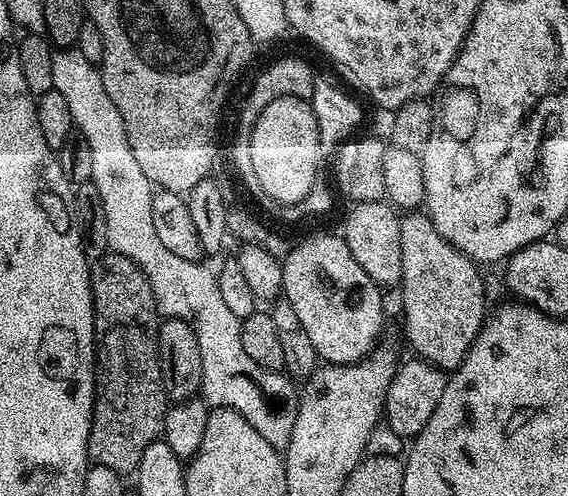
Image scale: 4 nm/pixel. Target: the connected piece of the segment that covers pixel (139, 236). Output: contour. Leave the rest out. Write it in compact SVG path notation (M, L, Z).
M59 49L53 57L53 85L61 97L69 104L69 113L74 130L89 141L89 149L93 149L93 177L91 182L97 185L97 193L101 193L101 205L105 205L105 233L107 246L116 255L124 255L131 259L145 273L149 285L153 289L155 305L160 316L168 319L183 319L195 331L197 345L201 349L201 365L203 366L202 398L212 408L228 407L231 411L241 413L269 445L277 449L286 449L289 437L293 437L293 424L297 421L300 392L296 384L286 374L261 369L257 361L245 354L241 346L241 320L233 317L233 313L221 298L221 289L217 289L216 272L203 267L202 262L185 261L185 257L177 257L157 238L151 212L151 196L153 185L145 173L141 173L141 165L137 165L135 151L129 149L129 141L125 133L125 125L121 121L121 113L117 113L117 105L109 101L109 93L105 93L105 85L100 68L94 63L85 61L77 49Z

